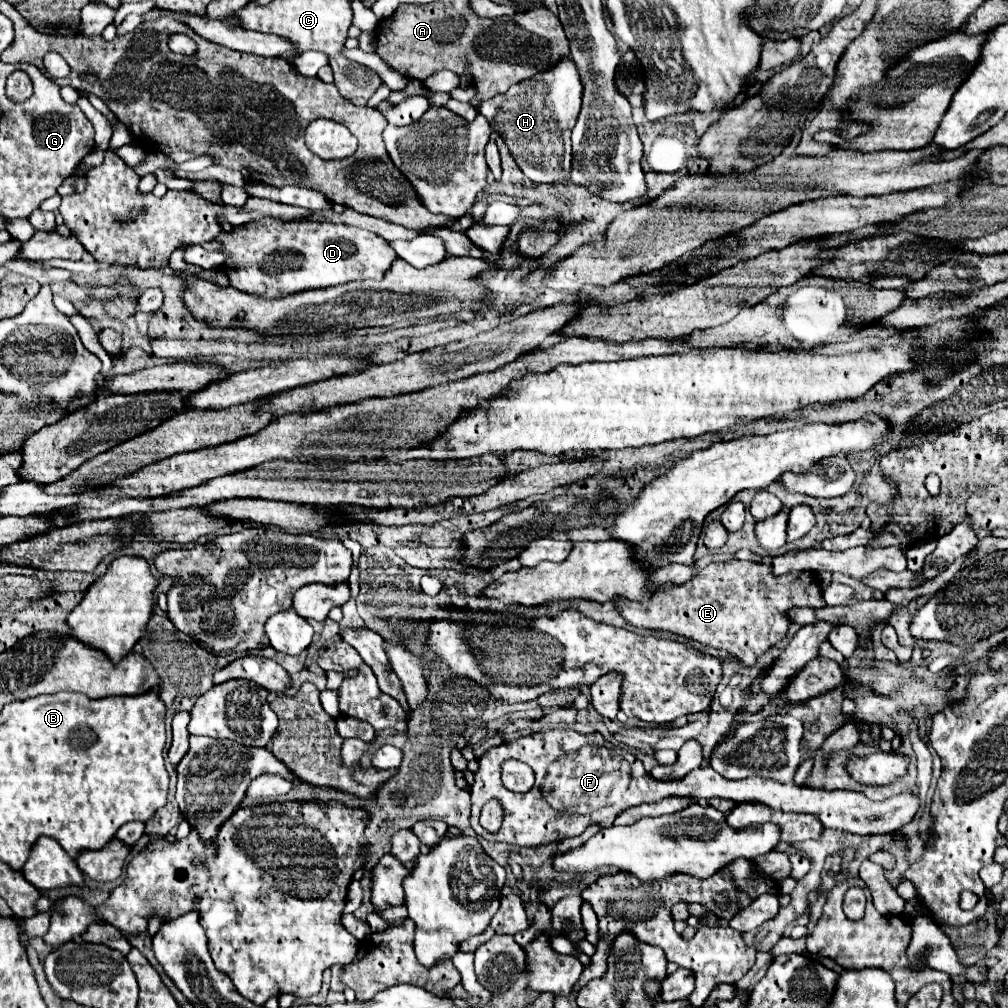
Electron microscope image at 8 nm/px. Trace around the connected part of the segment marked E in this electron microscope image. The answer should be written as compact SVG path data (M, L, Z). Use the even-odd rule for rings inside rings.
M738 558L708 564L686 584L664 584L648 604L636 604L618 596L616 610L636 628L664 630L716 650L726 650L742 666L754 666L772 646L786 638L792 624L788 610L794 606L824 608L820 580L814 572L788 572L774 576L772 566Z

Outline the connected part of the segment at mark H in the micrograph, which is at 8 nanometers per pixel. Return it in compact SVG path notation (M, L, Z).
M566 58L556 68L516 84L500 96L482 100L476 110L490 120L492 128L504 138L518 168L534 184L554 184L570 174L570 132L580 112L580 100L580 76L574 62Z

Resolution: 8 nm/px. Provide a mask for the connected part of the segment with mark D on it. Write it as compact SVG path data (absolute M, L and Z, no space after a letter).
M262 218L258 222L242 224L234 228L234 232L224 232L218 240L224 244L222 252L232 254L222 266L230 278L230 286L270 300L352 280L382 280L392 262L398 260L394 248L382 236L330 222L284 222L278 218Z

